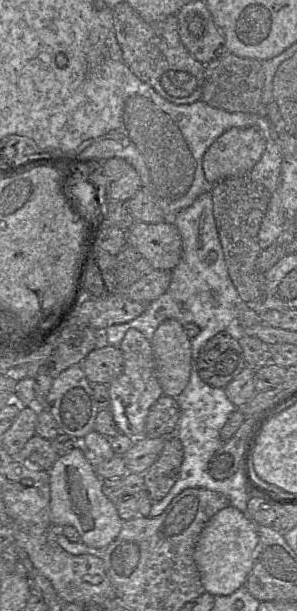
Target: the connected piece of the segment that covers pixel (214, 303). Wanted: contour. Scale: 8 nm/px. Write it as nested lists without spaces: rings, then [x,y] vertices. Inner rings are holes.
[[[211,192],[200,195],[171,219],[181,236],[181,258],[171,271],[166,292],[147,304],[144,311],[160,314],[158,326],[167,319],[175,319],[183,327],[187,323],[195,323],[199,327],[199,333],[190,339],[192,358],[197,368],[199,351],[204,343],[221,331],[236,328],[236,305],[241,300],[228,273],[213,216]]]

